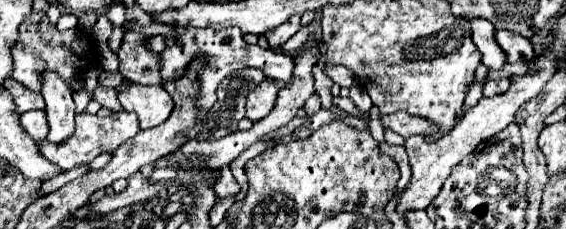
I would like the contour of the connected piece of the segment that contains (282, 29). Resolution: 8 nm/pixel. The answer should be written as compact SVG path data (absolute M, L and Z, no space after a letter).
M291 17L289 21L285 21L283 25L279 25L279 27L275 27L275 29L271 29L271 31L267 31L265 33L265 37L267 37L267 41L269 41L269 45L271 47L279 47L279 45L283 45L285 41L289 41L297 31L299 31L299 21L301 21L301 17Z

